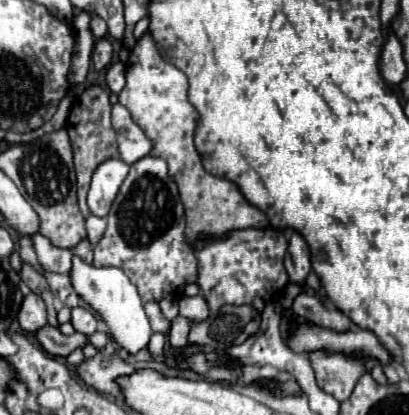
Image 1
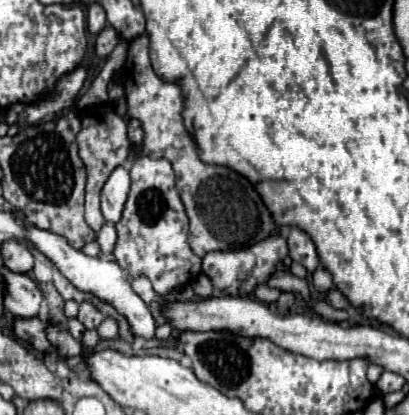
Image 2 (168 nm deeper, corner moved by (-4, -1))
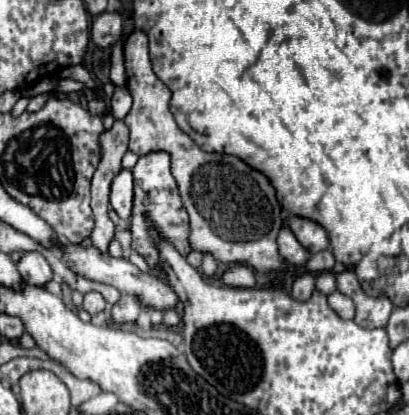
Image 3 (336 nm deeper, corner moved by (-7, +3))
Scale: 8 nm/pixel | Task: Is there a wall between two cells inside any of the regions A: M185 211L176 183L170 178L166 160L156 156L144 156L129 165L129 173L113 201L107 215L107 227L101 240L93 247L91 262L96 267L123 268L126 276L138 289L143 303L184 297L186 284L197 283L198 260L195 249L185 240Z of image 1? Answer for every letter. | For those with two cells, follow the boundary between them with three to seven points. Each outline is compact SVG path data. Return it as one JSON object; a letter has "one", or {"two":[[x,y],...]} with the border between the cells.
{"A":"one"}

